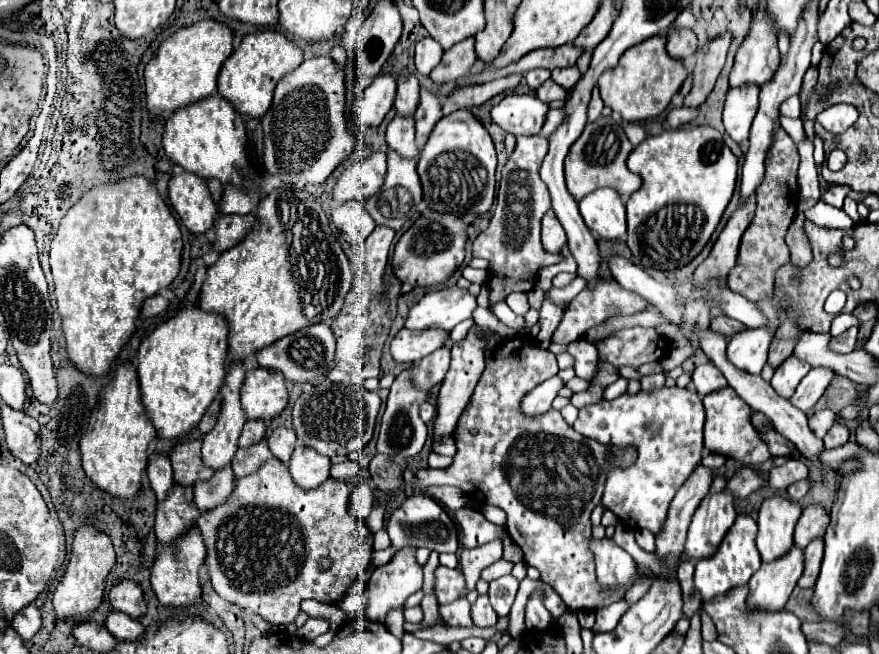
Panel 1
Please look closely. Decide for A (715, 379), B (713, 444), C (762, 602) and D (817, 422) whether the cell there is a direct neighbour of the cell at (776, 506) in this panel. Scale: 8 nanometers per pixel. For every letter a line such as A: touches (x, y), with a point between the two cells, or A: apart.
A: apart
B: apart
C: touches (780, 555)
D: apart

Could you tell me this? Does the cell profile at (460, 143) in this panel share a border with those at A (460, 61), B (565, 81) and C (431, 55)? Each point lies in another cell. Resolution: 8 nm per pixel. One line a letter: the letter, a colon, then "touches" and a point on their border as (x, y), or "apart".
A: apart
B: apart
C: apart

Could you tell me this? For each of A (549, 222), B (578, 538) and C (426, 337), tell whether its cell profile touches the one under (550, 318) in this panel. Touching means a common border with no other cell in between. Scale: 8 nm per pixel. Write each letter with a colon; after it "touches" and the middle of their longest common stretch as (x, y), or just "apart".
A: apart
B: touches (538, 345)
C: apart

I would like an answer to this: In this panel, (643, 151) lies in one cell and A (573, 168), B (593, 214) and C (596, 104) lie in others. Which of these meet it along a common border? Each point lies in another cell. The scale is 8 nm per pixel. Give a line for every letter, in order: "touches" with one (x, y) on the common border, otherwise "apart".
A: touches (633, 172)
B: touches (626, 219)
C: apart

